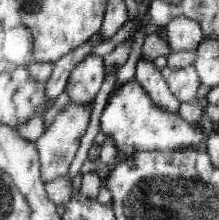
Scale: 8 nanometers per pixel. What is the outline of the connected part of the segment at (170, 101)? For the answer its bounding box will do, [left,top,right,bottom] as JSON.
[135,57,181,112]

